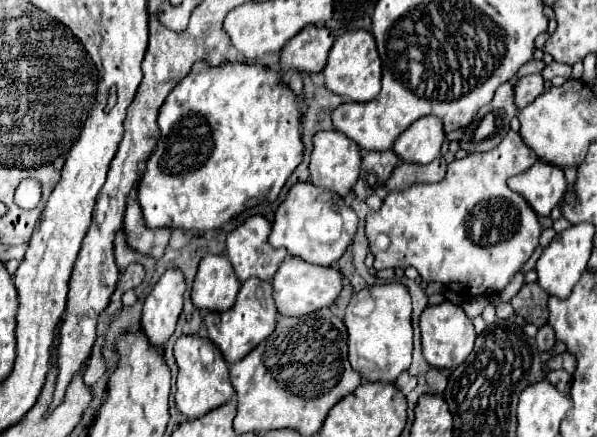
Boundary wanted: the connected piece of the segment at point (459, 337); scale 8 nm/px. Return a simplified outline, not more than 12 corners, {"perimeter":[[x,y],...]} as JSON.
{"perimeter":[[451,302],[421,314],[425,360],[455,368],[477,338],[463,308]]}

